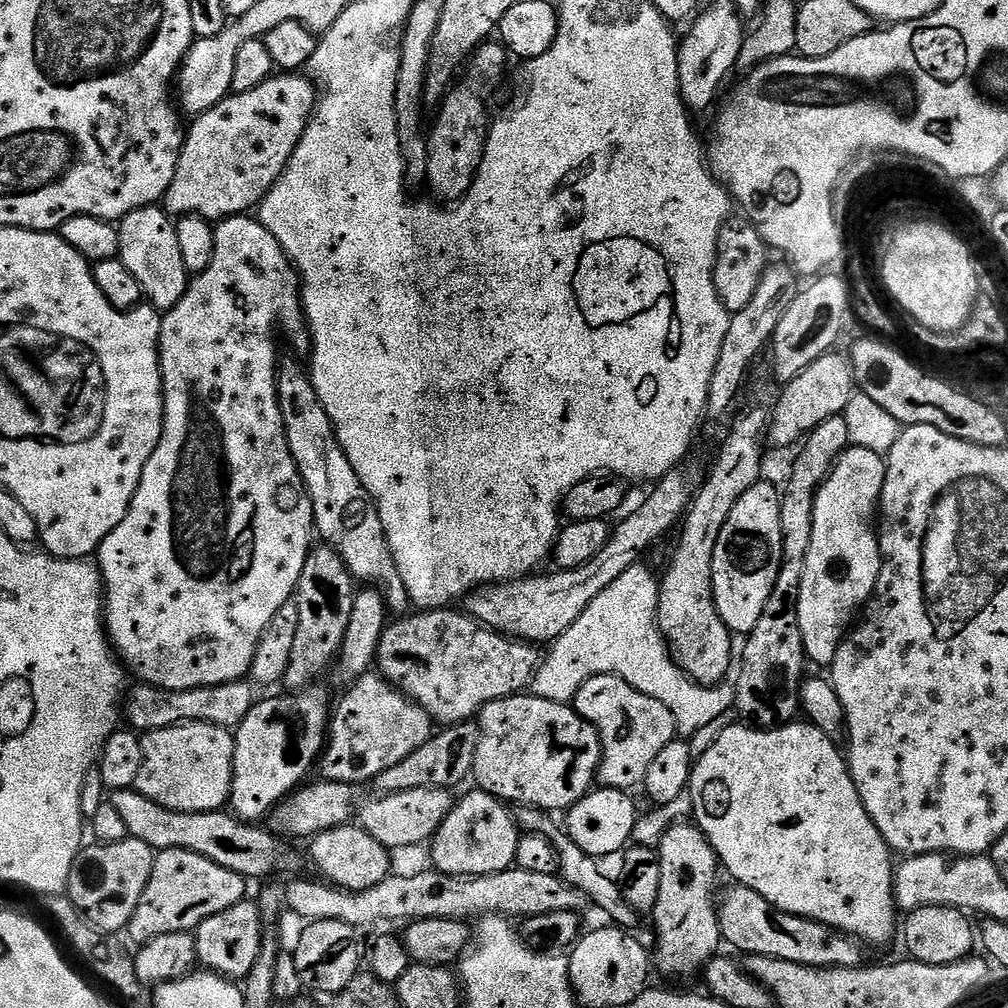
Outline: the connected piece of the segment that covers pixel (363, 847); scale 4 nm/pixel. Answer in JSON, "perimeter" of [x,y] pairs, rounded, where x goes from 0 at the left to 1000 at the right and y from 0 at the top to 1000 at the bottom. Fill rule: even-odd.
{"perimeter":[[[349,815],[309,830],[308,837],[310,857],[318,865],[316,868],[342,885],[367,883],[367,879],[375,879],[390,864],[389,853],[385,850],[388,849],[386,842],[381,841],[375,831],[367,831],[364,823]]]}

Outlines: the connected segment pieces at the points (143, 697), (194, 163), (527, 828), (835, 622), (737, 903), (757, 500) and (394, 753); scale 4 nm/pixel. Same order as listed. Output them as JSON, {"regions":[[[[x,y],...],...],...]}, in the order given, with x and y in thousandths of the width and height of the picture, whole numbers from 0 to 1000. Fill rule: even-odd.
{"regions":[[[[245,674],[224,677],[220,681],[200,681],[192,685],[165,685],[155,683],[152,679],[136,678],[131,688],[126,688],[121,698],[121,710],[126,721],[136,727],[152,726],[178,718],[204,716],[215,718],[227,724],[233,723],[244,708],[248,708],[250,699],[255,697],[256,689],[246,680]],[[127,694],[127,695],[126,695]]],[[[271,73],[264,81],[260,81],[260,85],[256,85],[252,89],[244,89],[243,91],[230,91],[223,99],[216,101],[211,107],[201,111],[199,115],[193,116],[189,120],[190,128],[188,126],[186,128],[183,144],[179,146],[179,156],[177,157],[177,165],[173,173],[173,181],[169,181],[167,189],[163,192],[162,205],[175,216],[181,214],[198,214],[201,218],[207,220],[217,220],[225,214],[237,214],[249,211],[257,203],[258,199],[261,198],[262,193],[273,185],[276,176],[282,172],[282,166],[286,164],[286,158],[292,153],[292,149],[296,145],[296,141],[306,124],[306,118],[309,117],[310,110],[313,108],[314,98],[314,84],[305,74]]],[[[519,800],[511,803],[510,809],[512,816],[520,825],[533,825],[542,830],[550,839],[552,850],[556,856],[555,868],[559,869],[562,875],[565,875],[570,881],[576,881],[581,890],[582,896],[591,901],[596,901],[604,909],[606,916],[610,920],[620,923],[631,923],[637,913],[637,906],[629,903],[621,891],[617,891],[617,883],[610,872],[607,873],[595,862],[596,854],[592,850],[581,847],[568,833],[563,829],[561,822],[551,817],[549,811],[543,806],[538,806],[534,802],[522,802]]],[[[842,443],[810,488],[808,530],[804,530],[804,550],[800,550],[800,569],[796,569],[796,585],[792,589],[792,621],[796,625],[798,650],[805,658],[807,655],[810,659],[825,660],[839,624],[869,583],[875,553],[867,517],[878,474],[879,456],[874,449]]],[[[725,879],[712,893],[710,910],[719,938],[727,937],[734,946],[756,946],[760,950],[780,950],[780,954],[796,954],[809,960],[854,959],[858,941],[846,930],[815,915],[780,907],[769,901],[756,887],[737,879]]],[[[761,478],[744,482],[728,498],[728,506],[724,506],[724,514],[720,514],[720,522],[712,530],[706,555],[706,588],[716,617],[727,629],[744,629],[752,621],[768,577],[772,577],[772,565],[778,557],[775,491],[773,483]]],[[[366,665],[362,671],[355,673],[344,684],[345,687],[337,694],[337,699],[332,699],[327,710],[327,721],[323,731],[320,747],[315,755],[316,769],[322,774],[351,778],[354,780],[364,779],[379,764],[387,764],[387,760],[399,756],[403,748],[411,748],[419,736],[429,731],[431,715],[423,708],[423,704],[416,702],[411,695],[406,694],[400,687],[396,687],[386,675],[372,666]]]]}

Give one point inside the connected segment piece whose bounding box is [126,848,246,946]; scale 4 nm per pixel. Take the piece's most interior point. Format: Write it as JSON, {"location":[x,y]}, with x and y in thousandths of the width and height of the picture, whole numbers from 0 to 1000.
{"location":[183,882]}

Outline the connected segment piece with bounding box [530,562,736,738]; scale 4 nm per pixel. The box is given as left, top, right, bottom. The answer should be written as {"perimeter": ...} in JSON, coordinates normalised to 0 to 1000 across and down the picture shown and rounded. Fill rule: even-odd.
{"perimeter":[[[636,558],[625,562],[621,569],[617,569],[610,577],[605,577],[581,605],[562,625],[553,635],[547,636],[542,650],[537,654],[535,663],[529,666],[526,672],[527,689],[534,692],[542,692],[546,696],[555,698],[567,698],[571,693],[573,685],[585,673],[590,671],[612,671],[617,673],[629,685],[637,688],[645,688],[645,692],[653,692],[665,708],[669,708],[671,725],[676,731],[684,732],[694,724],[696,720],[701,720],[708,713],[716,708],[727,705],[730,697],[730,684],[725,678],[715,677],[713,679],[694,679],[691,675],[686,675],[672,659],[667,656],[667,651],[663,647],[663,641],[659,637],[659,630],[655,628],[655,621],[651,617],[651,602],[655,599],[655,580],[652,572],[647,572],[647,567]]]}

